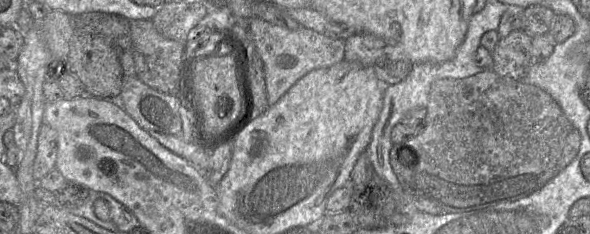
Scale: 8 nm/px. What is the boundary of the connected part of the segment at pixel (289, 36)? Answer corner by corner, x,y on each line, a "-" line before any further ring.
261,18
249,20
249,37
264,66
268,104
275,105
308,72
333,66
344,60
345,41
332,39
309,28
289,30

